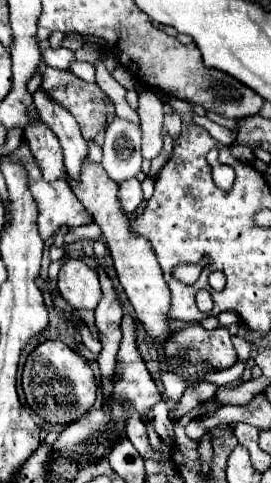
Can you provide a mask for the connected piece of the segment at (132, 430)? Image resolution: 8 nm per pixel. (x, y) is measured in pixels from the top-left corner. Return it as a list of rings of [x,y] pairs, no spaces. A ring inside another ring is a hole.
[[[131,413],[131,415],[125,417],[125,421],[127,421],[127,437],[129,437],[129,441],[135,445],[135,449],[137,449],[143,457],[151,457],[151,459],[155,459],[155,461],[159,461],[159,463],[165,463],[167,459],[161,457],[161,455],[157,455],[157,453],[151,449],[151,445],[149,445],[149,441],[147,441],[147,429],[145,429],[141,417],[139,417],[137,413]]]

